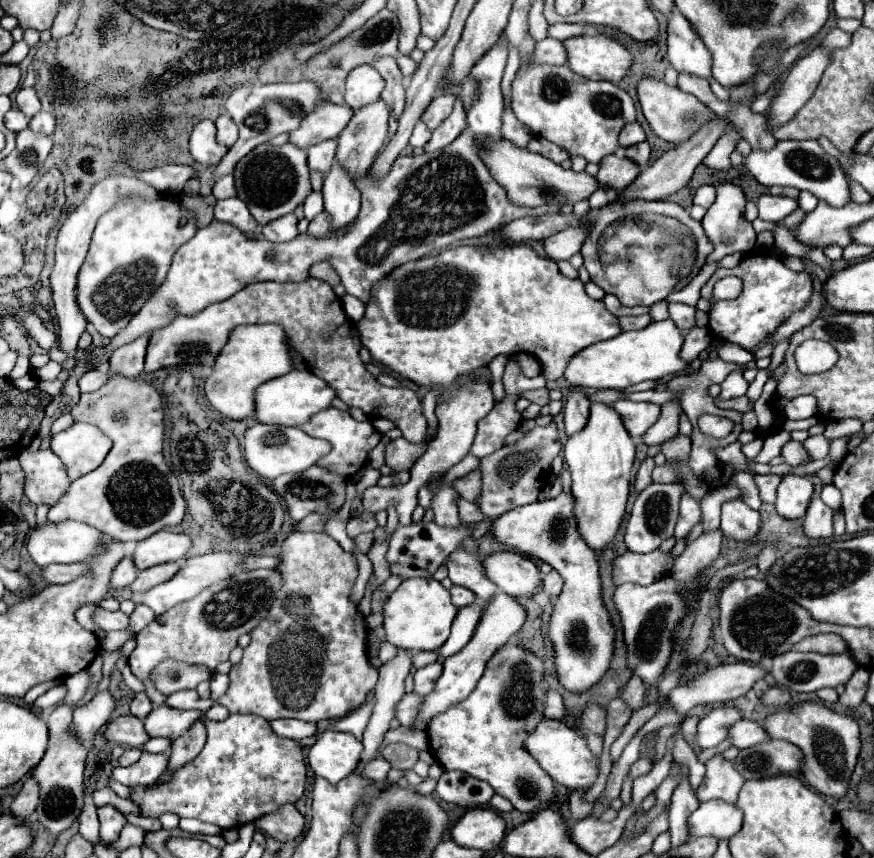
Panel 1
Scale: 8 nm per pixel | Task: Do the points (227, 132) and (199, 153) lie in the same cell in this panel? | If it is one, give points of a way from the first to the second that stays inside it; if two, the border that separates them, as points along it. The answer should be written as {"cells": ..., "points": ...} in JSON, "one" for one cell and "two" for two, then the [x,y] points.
{"cells":"two","points":[[216,126],[216,138],[220,141],[220,144],[223,144],[225,147],[228,147],[229,149]]}

